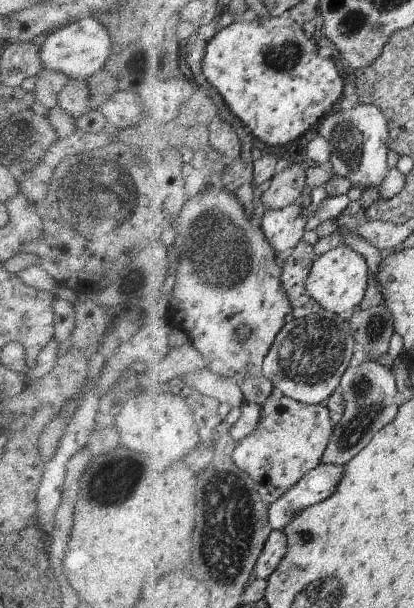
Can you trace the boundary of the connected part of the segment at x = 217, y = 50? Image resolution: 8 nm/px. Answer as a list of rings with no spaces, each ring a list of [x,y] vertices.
[[[268,17],[263,20],[255,18],[253,21],[236,23],[224,30],[220,31],[214,38],[209,42],[207,46],[207,55],[205,56],[204,62],[202,64],[202,69],[207,80],[223,95],[229,108],[233,113],[238,116],[245,125],[249,126],[258,139],[270,144],[270,146],[284,146],[285,144],[290,144],[294,140],[298,140],[300,136],[308,134],[322,118],[326,118],[327,114],[331,114],[334,111],[336,103],[342,98],[346,86],[344,86],[344,78],[336,66],[336,62],[333,62],[330,58],[326,59],[320,56],[318,52],[318,45],[316,43],[316,38],[310,39],[306,36],[304,28],[292,19],[292,17]]]

